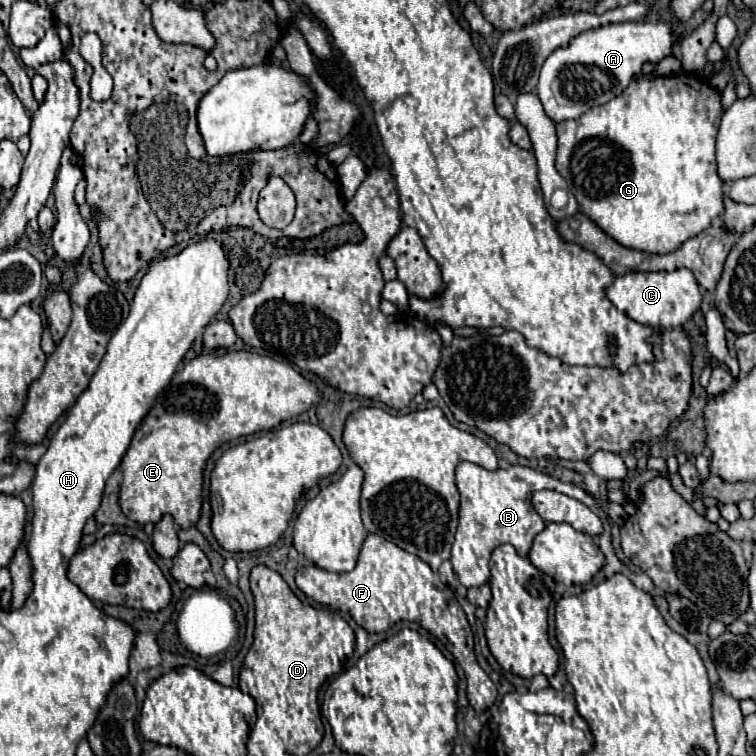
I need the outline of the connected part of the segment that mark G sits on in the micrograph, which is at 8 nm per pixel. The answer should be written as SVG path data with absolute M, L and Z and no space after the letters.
M684 72L684 74L676 74L676 76L656 76L656 78L640 76L628 84L624 94L612 98L612 102L606 102L604 106L592 106L592 110L586 110L584 114L580 114L580 118L564 120L564 122L556 124L556 134L558 134L556 168L564 176L570 192L576 196L580 212L586 214L588 218L592 218L592 222L596 222L596 226L600 226L610 238L614 238L616 242L620 242L626 248L634 248L634 250L642 250L642 252L650 252L650 254L668 254L668 252L674 252L688 238L706 230L724 212L724 204L722 204L724 182L718 178L716 160L714 160L714 144L716 144L716 134L718 134L722 114L724 114L724 110L720 106L720 94L706 80L698 78L696 74Z

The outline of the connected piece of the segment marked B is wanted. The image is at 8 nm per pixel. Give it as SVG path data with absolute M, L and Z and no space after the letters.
M460 462L456 468L456 484L460 490L460 524L456 540L452 544L452 566L460 582L466 588L482 586L490 580L488 560L496 546L512 544L520 556L528 556L532 540L544 530L544 520L532 508L532 494L538 490L556 490L582 500L586 506L594 508L594 498L580 486L566 484L548 474L536 472L526 466L510 466L506 470L486 470L472 462Z

